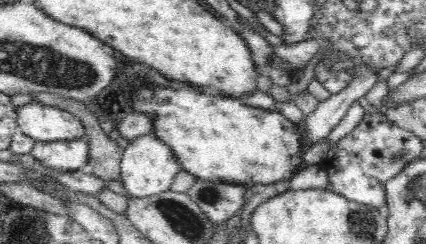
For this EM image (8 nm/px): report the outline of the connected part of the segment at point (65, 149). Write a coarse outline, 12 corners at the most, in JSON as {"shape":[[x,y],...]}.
{"shape":[[85,139],[37,142],[31,153],[64,173],[88,165]]}

